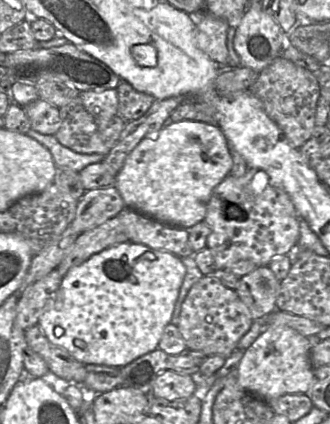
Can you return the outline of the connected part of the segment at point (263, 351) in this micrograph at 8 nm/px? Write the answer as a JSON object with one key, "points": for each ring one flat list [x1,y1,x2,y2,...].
{"points":[[266,326,255,342,245,350,236,369,239,384,248,392,266,401,285,394,304,394,313,385,308,337,287,326]]}

